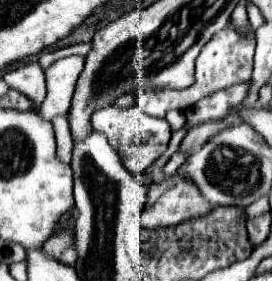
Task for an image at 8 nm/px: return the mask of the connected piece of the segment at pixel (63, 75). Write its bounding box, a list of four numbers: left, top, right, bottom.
[39,55,85,119]

